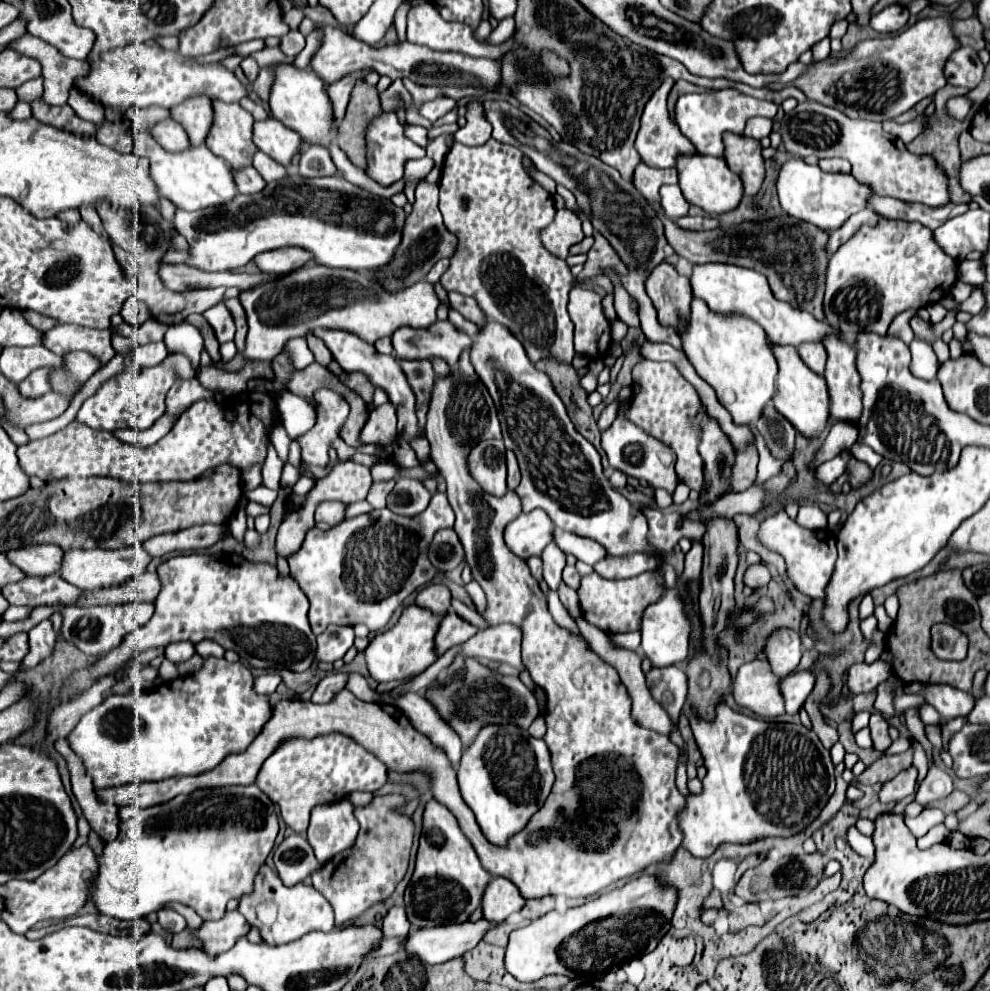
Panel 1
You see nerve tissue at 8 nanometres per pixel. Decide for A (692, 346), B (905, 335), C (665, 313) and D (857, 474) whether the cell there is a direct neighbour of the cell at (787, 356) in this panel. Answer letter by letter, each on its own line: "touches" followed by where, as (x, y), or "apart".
A: touches (777, 371)
B: apart
C: apart
D: apart

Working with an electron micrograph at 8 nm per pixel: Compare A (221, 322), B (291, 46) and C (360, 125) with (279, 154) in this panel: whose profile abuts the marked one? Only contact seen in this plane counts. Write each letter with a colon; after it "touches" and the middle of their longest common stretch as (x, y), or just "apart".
A: apart
B: apart
C: apart

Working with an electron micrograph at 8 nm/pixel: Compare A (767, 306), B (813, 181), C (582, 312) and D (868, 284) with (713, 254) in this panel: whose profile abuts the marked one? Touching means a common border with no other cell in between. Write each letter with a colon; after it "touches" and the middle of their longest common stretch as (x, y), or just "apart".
A: touches (768, 284)
B: touches (807, 222)
C: apart
D: touches (825, 289)

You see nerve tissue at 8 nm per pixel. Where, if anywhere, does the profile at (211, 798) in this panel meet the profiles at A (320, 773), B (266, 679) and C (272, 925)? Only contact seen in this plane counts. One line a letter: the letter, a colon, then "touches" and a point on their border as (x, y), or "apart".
A: touches (267, 797)
B: apart
C: touches (252, 881)

